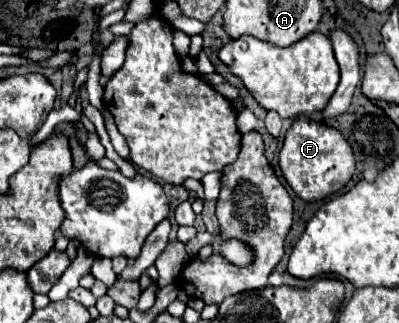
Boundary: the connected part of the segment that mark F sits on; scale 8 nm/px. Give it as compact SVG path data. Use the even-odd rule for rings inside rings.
M298 117L286 133L284 145L280 149L280 169L292 191L304 201L320 201L332 193L342 191L342 187L354 175L354 153L350 143L336 133L334 127L310 121L308 117Z

